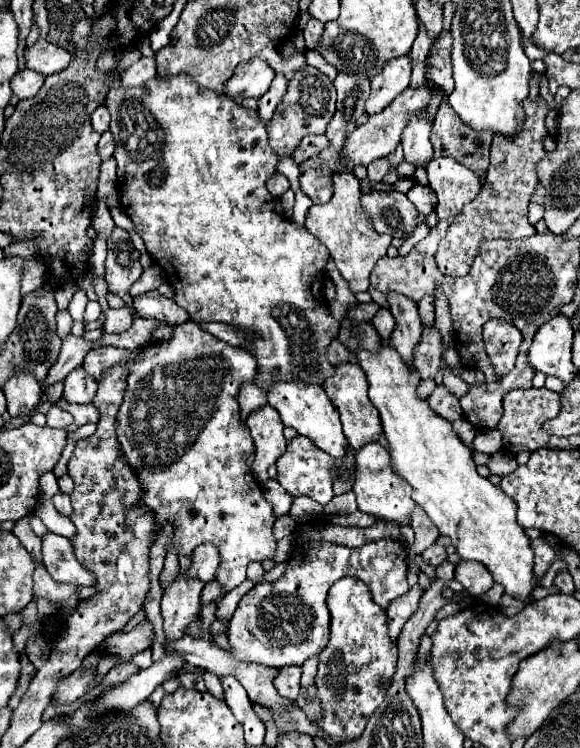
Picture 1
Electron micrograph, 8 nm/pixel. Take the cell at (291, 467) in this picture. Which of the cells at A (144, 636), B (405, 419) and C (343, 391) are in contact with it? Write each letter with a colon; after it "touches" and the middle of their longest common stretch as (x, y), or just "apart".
A: apart
B: apart
C: apart

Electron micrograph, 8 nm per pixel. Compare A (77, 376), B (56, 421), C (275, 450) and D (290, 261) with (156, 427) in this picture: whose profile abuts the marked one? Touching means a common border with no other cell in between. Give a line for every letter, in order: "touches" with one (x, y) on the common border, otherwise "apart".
A: touches (89, 374)
B: apart
C: touches (251, 436)
D: touches (256, 361)

